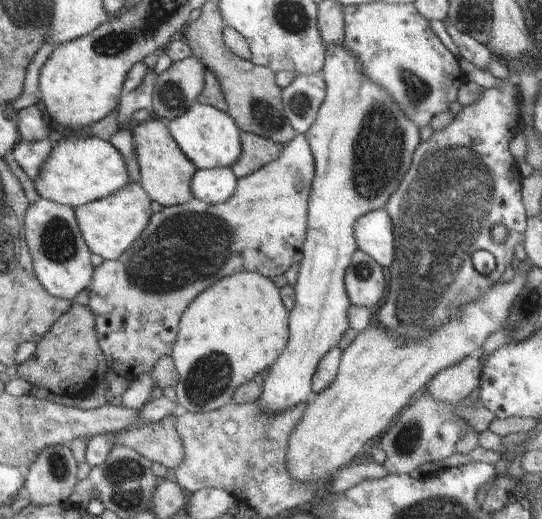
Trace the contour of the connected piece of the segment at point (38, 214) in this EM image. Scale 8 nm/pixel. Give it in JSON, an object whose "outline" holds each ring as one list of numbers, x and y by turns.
{"outline":[[39,197,29,208,25,216,25,236,28,240,29,251,32,253,34,268,41,284,55,297,73,300,78,292,91,286,94,266,90,261,92,250,85,243,80,225,77,223,76,212,72,207,56,204,54,201]]}

